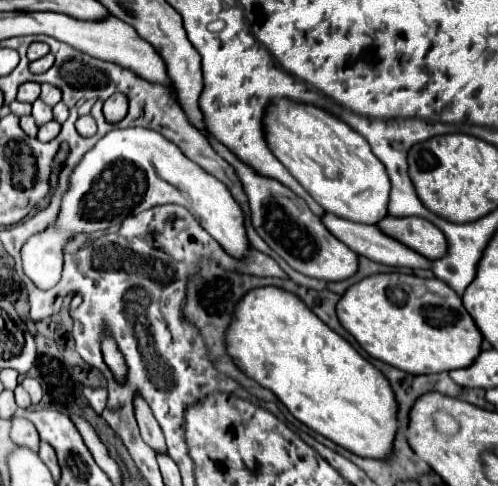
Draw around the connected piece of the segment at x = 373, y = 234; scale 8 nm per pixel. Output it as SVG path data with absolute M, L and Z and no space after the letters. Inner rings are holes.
M326 213L322 221L354 253L364 255L376 263L410 269L428 269L430 265L426 257L414 253L404 245L398 245L398 241L390 241L390 237L384 237L384 233L376 229L376 225L354 223L348 219L340 219L332 213Z

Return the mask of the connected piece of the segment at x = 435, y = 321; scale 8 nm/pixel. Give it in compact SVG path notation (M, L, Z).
M376 273L346 289L336 305L340 325L374 359L380 359L408 373L436 373L468 367L480 353L482 335L472 317L462 307L462 299L440 279L420 279L404 273Z

